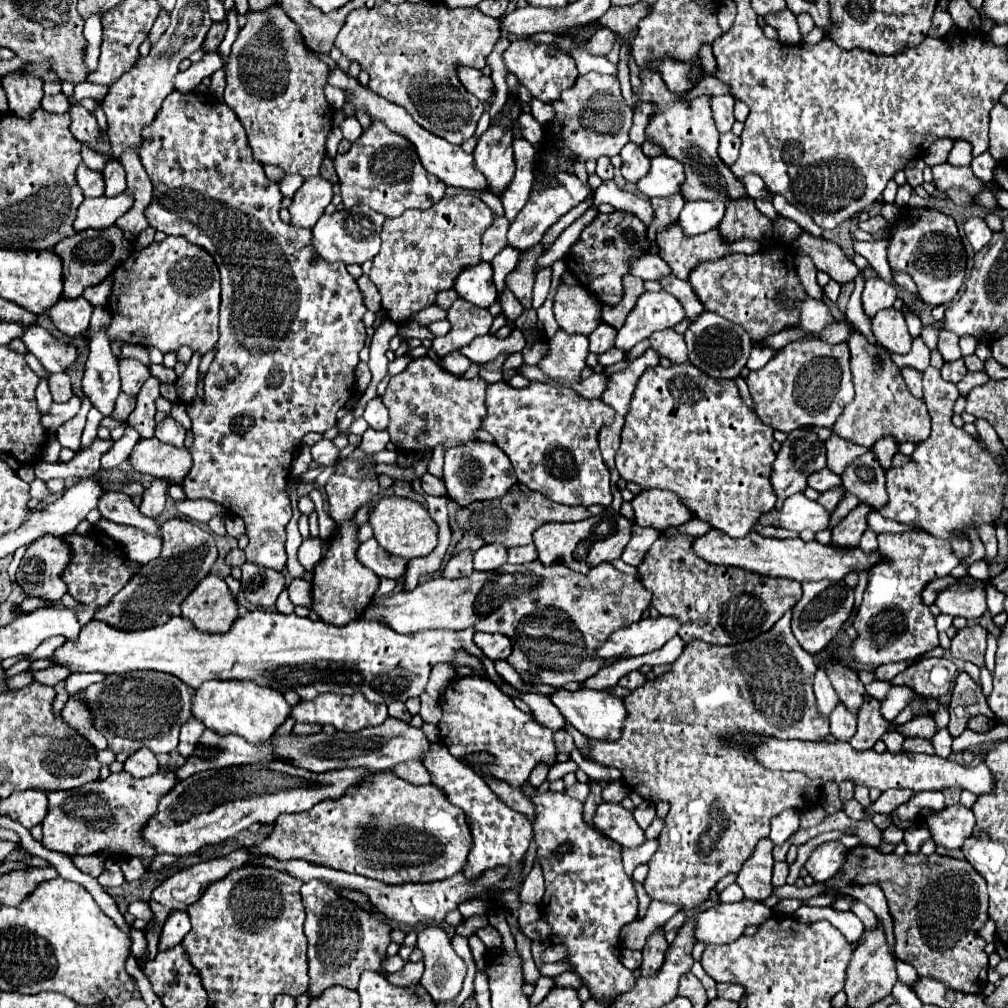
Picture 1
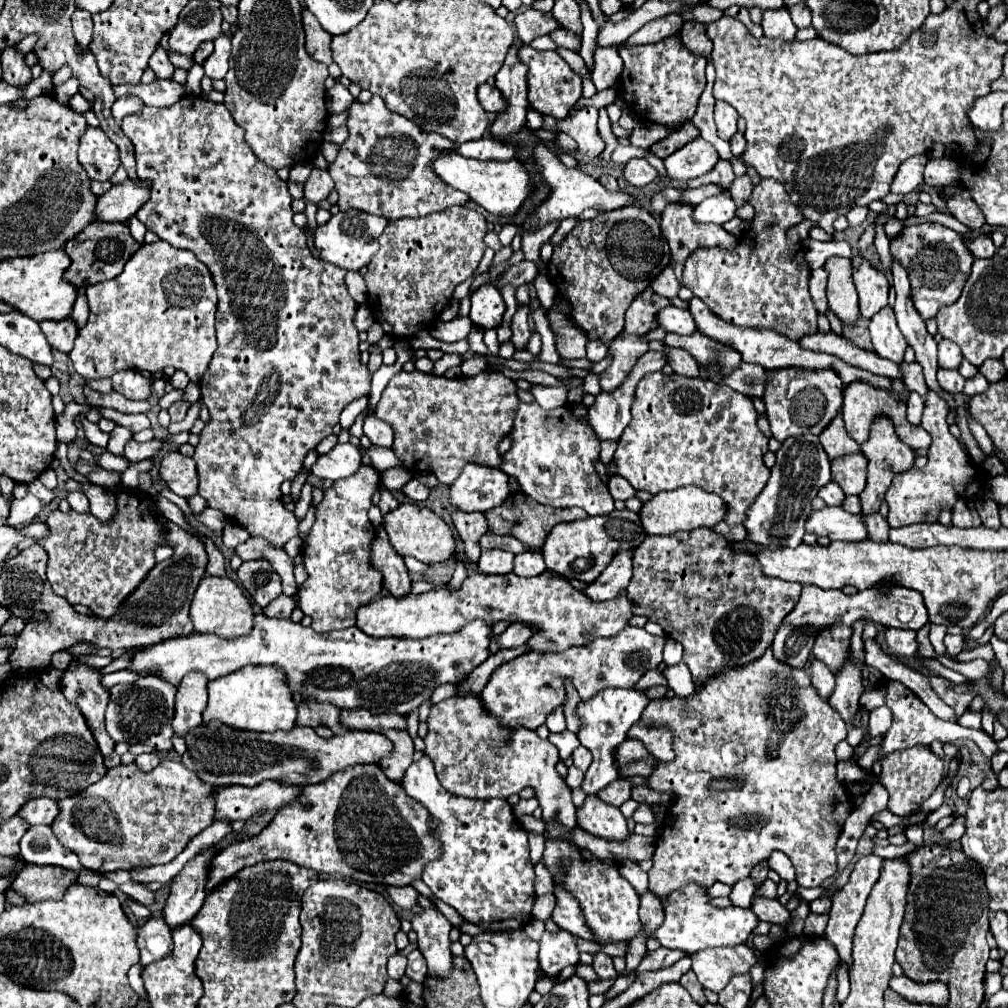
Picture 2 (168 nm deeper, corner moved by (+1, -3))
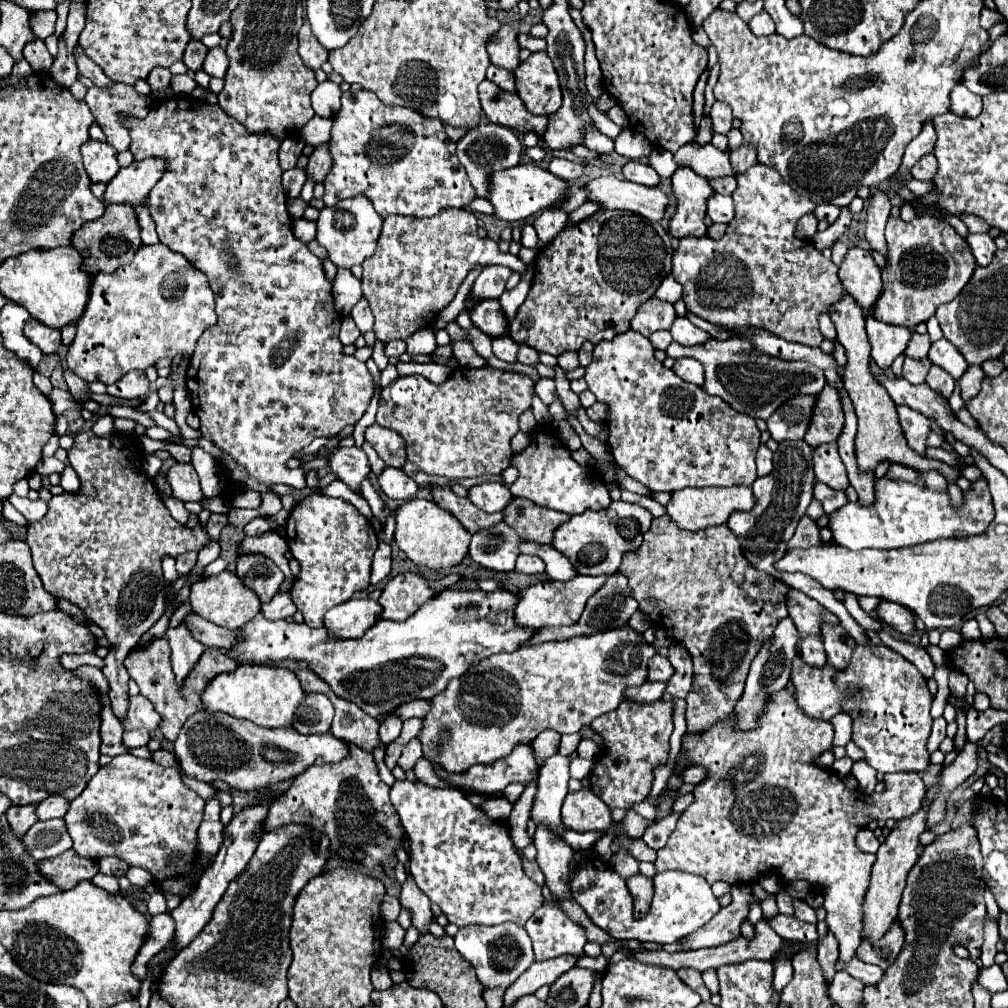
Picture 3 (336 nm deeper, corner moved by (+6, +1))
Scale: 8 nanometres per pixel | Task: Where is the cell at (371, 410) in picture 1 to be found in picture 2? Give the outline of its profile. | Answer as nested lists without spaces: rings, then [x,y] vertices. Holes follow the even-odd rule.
[[[369,415],[365,419],[363,433],[371,439],[373,445],[391,447],[391,443],[393,443],[393,429],[385,421],[381,421],[379,417],[375,417],[375,415]]]

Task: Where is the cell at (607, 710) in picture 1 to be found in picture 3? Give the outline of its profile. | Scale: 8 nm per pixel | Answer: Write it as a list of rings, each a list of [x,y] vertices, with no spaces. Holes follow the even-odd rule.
[[[646,681],[646,683],[640,685],[640,687],[626,689],[626,699],[628,699],[628,701],[638,701],[638,703],[656,701],[656,699],[662,697],[666,685],[668,685],[668,683],[650,683],[650,681]]]

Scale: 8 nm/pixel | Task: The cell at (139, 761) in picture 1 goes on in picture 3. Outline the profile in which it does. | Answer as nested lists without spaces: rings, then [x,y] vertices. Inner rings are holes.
[[[160,749],[160,751],[152,753],[152,761],[158,763],[158,765],[162,765],[162,767],[178,767],[176,757],[170,751],[166,751],[166,749]]]

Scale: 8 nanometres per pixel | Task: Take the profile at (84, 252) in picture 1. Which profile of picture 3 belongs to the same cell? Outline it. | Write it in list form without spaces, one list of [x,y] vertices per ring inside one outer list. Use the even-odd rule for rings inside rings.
[[[106,205],[106,213],[96,219],[84,223],[72,237],[72,245],[84,257],[84,271],[96,275],[100,271],[114,271],[122,265],[128,265],[134,259],[134,253],[142,247],[140,225],[136,219],[136,211],[132,205]]]

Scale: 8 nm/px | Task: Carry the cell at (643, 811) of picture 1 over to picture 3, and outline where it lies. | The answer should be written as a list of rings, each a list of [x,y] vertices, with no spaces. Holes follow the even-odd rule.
[[[672,813],[672,815],[668,815],[666,819],[654,821],[654,823],[646,829],[642,841],[644,841],[648,847],[652,847],[654,851],[662,849],[662,847],[666,845],[668,837],[672,835],[672,831],[676,829],[676,821],[678,821],[678,819],[680,819],[680,813]]]

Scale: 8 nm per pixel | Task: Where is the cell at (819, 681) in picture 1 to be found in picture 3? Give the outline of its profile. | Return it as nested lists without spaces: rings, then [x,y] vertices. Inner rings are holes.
[[[804,637],[800,639],[800,655],[802,659],[812,665],[812,667],[822,667],[826,663],[826,657],[824,657],[824,645],[822,645],[822,639],[820,637]]]

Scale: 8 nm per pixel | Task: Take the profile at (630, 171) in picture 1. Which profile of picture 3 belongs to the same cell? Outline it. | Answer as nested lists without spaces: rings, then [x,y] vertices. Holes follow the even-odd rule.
[[[630,161],[624,165],[624,177],[632,183],[646,185],[646,187],[656,187],[660,183],[660,175],[646,163],[640,161]]]

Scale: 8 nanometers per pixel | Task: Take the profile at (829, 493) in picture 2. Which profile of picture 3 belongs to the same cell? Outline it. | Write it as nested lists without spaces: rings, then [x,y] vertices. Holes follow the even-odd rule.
[[[816,483],[814,485],[814,497],[824,505],[826,513],[834,513],[844,503],[848,503],[848,497],[846,497],[844,491],[834,491],[834,489],[830,489],[824,483]]]

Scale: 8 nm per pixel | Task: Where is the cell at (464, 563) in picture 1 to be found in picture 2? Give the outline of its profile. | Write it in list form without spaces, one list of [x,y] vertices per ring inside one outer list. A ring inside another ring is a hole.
[[[455,511],[453,513],[453,523],[455,523],[455,529],[459,531],[459,537],[463,539],[463,547],[465,547],[467,561],[469,563],[477,563],[477,559],[481,555],[479,537],[489,531],[483,513],[463,513],[463,511]]]

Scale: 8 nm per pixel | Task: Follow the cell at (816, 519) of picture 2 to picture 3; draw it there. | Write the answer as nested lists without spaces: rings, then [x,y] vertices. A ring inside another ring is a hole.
[[[882,477],[874,483],[874,505],[860,505],[860,503],[848,503],[836,513],[830,515],[828,527],[834,533],[834,541],[842,547],[848,547],[852,551],[860,549],[898,549],[898,547],[910,547],[926,541],[936,541],[936,539],[958,539],[964,535],[980,535],[986,531],[994,517],[994,507],[992,507],[992,497],[988,493],[988,481],[984,477],[976,479],[968,491],[964,491],[964,503],[960,507],[954,507],[950,501],[948,491],[932,491],[928,487],[918,487],[908,481],[900,479],[890,479]]]

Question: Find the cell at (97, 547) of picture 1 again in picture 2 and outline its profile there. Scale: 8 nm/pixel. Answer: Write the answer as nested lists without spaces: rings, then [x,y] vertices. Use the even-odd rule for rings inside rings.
[[[121,491],[117,495],[115,519],[109,525],[99,523],[91,513],[79,515],[75,511],[71,511],[71,513],[61,513],[59,509],[51,511],[51,515],[47,517],[47,525],[49,525],[51,533],[49,533],[49,537],[41,539],[39,545],[47,553],[49,553],[49,549],[55,549],[53,555],[49,557],[49,565],[47,565],[47,581],[51,583],[53,591],[57,595],[65,597],[71,605],[81,603],[81,605],[87,605],[99,617],[111,617],[117,611],[119,603],[141,583],[141,579],[145,579],[145,573],[155,565],[153,547],[157,543],[165,543],[163,525],[155,517],[153,503],[155,503],[155,499],[149,497],[147,493]]]

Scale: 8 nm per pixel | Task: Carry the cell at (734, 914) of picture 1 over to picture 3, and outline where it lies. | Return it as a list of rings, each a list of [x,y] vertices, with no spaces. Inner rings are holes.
[[[592,857],[588,865],[582,871],[578,871],[574,881],[570,883],[570,889],[574,893],[576,903],[586,911],[592,923],[604,929],[610,937],[618,941],[636,939],[642,943],[656,941],[661,945],[676,943],[688,933],[706,925],[720,911],[720,903],[714,897],[704,877],[684,873],[684,871],[664,871],[654,876],[653,885],[652,903],[646,915],[642,915],[642,919],[634,917],[632,895],[626,887],[626,881],[610,865],[606,865],[600,859]]]

